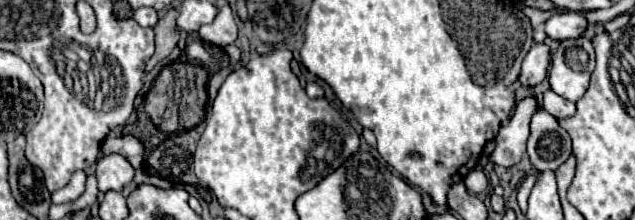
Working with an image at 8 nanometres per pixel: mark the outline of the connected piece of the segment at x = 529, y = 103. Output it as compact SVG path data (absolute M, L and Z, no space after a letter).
M527 96L517 102L515 112L507 126L503 126L495 138L495 150L491 160L505 168L517 164L525 154L525 142L529 138L529 122L531 116L539 110L539 102L535 96Z

